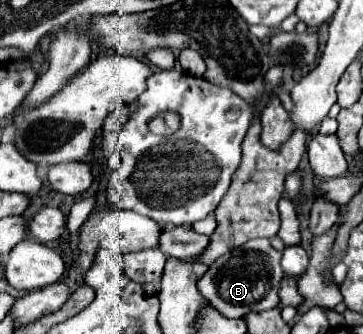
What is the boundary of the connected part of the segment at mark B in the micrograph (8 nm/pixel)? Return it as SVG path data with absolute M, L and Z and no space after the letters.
M249 240L245 242L245 246L239 246L233 252L227 252L225 256L217 258L203 274L203 278L197 280L197 290L205 300L209 300L209 304L221 310L221 314L225 314L227 318L243 318L247 312L269 310L279 304L277 292L283 278L279 260L281 252L273 250L269 240Z

